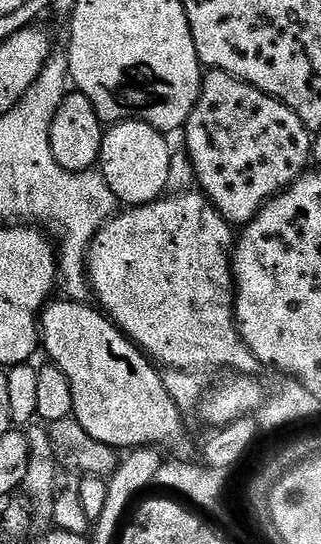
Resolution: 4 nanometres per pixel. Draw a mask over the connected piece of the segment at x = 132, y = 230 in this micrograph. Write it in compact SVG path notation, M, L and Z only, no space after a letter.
M202 192L164 196L147 205L116 212L91 240L85 272L90 288L99 296L97 305L126 337L131 338L152 362L164 361L171 371L232 369L235 375L260 372L259 360L249 351L235 319L237 282L233 272L233 250L237 244L233 226L221 216Z

